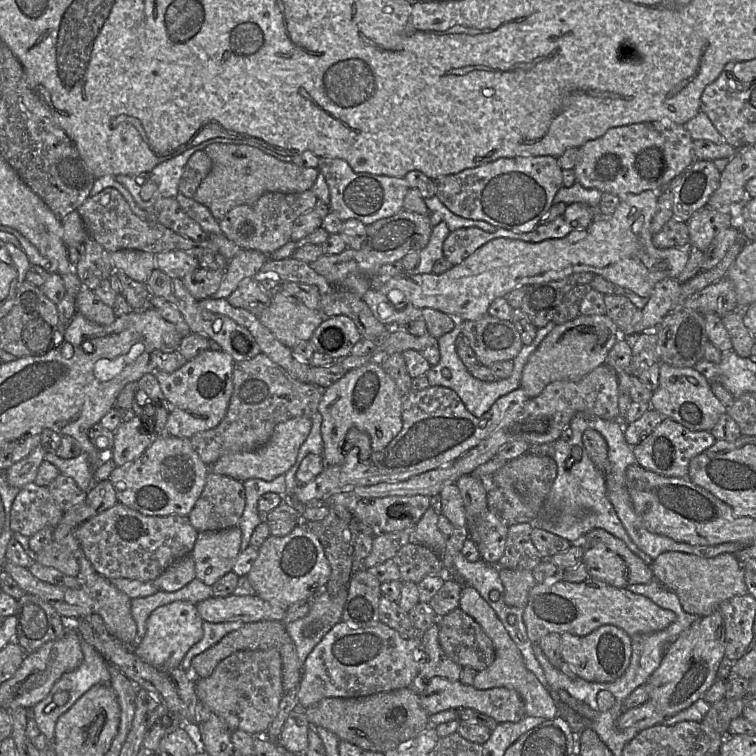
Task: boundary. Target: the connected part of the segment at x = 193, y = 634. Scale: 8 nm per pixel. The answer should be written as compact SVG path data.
M175 601L156 608L148 617L146 632L134 647L139 659L167 673L173 669L181 668L183 657L188 650L203 636L203 621L196 606L187 601Z

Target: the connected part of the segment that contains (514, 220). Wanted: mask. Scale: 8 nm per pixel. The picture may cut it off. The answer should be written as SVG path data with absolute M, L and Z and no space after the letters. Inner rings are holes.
M553 156L502 157L477 167L439 176L433 181L436 186L435 196L457 216L482 220L494 227L523 234L532 231L540 224L543 215L553 205L554 196L562 187L562 169L558 159Z

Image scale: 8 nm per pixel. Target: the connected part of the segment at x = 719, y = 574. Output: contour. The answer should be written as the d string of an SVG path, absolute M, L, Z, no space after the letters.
M669 551L651 559L650 566L655 580L677 595L686 612L699 617L710 615L725 600L748 593L744 582L744 568L732 553L719 554L712 558L700 558Z

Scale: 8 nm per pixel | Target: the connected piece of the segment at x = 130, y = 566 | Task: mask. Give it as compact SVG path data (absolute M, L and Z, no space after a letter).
M120 503L82 523L73 533L95 572L107 579L124 578L141 582L152 582L175 561L189 555L199 534L187 515L147 516Z

